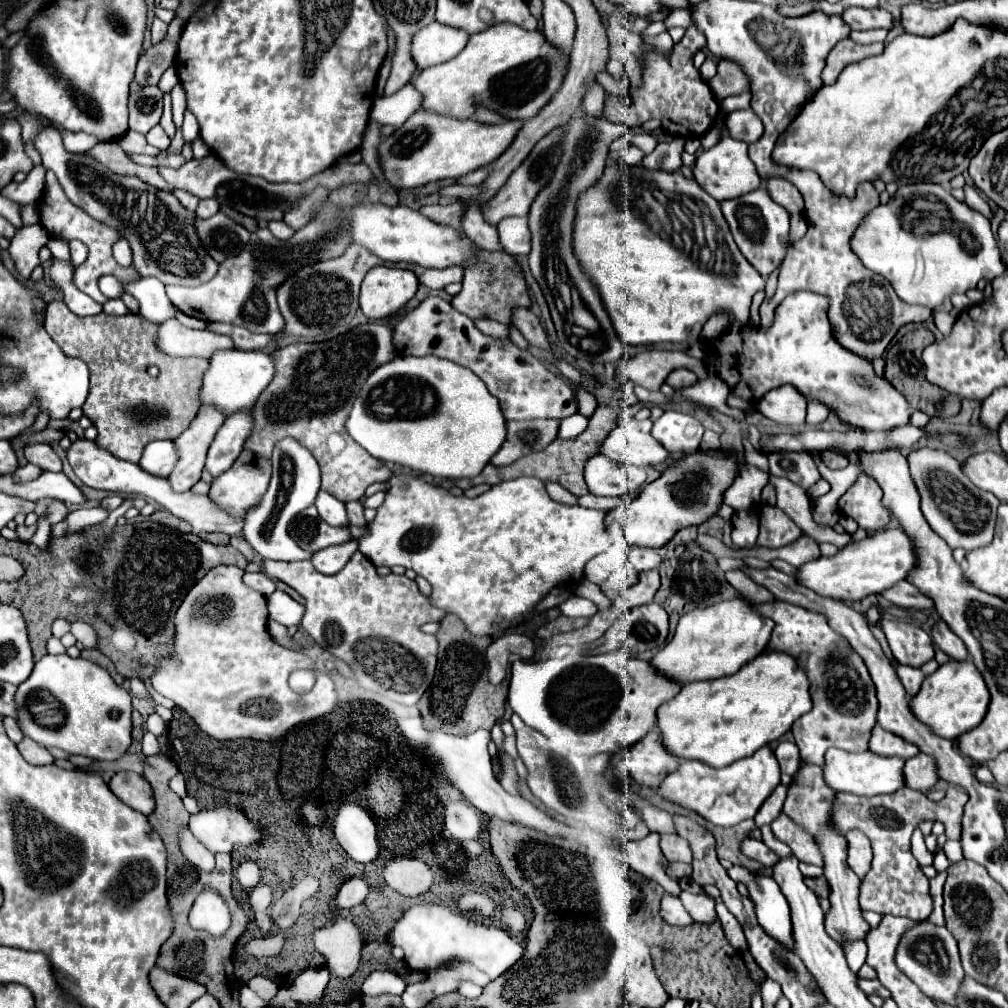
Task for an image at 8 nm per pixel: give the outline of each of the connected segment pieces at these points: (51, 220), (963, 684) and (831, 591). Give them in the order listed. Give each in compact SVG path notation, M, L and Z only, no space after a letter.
M46 171L46 181L44 181L44 191L42 191L42 197L38 201L38 215L40 215L40 225L46 229L46 233L56 239L62 239L62 241L70 241L70 239L78 239L82 241L86 247L88 247L88 258L86 261L77 267L74 272L74 285L80 289L80 291L86 293L94 301L98 303L105 303L108 298L102 295L102 292L98 287L98 279L102 275L114 275L118 277L120 281L124 283L130 283L130 281L136 281L140 279L140 273L134 269L134 267L122 267L114 261L112 257L112 245L120 239L120 233L102 223L102 221L96 221L92 219L86 211L80 211L80 207L76 207L62 191L56 175L52 175L52 171Z
M952 659L940 665L936 673L924 679L920 693L912 697L912 711L916 711L916 717L928 727L932 727L936 735L954 739L982 723L988 711L988 703L990 703L990 691L976 665L970 659L964 659L960 663Z
M882 529L872 533L862 541L854 541L840 549L834 557L818 557L800 567L796 581L800 585L812 587L818 595L834 597L842 601L858 601L866 595L880 593L884 589L894 587L904 581L908 573L914 569L916 555L914 545L904 529Z

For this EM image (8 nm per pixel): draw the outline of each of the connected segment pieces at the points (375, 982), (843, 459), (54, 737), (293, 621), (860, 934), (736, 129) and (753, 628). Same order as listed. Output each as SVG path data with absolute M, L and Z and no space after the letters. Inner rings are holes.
M374 971L366 977L362 985L364 995L398 995L401 996L406 989L406 983L394 971Z
M824 451L824 453L820 453L820 459L828 469L844 469L848 465L848 457L844 453L836 453L836 451Z
M66 653L42 657L36 663L32 675L18 685L14 699L16 699L18 725L22 733L34 739L42 747L60 747L70 755L84 755L100 761L114 761L122 757L132 743L130 693L120 685L116 685L106 669L82 657L72 659ZM38 689L48 691L56 701L62 703L66 721L60 727L48 727L38 723L38 715L36 715Z
M274 591L268 597L268 611L270 611L270 619L274 619L286 627L300 625L302 615L304 615L304 607L282 591Z
M802 765L796 779L788 785L788 793L786 793L782 811L800 829L808 831L818 843L818 849L820 849L820 855L822 855L822 861L824 861L824 865L822 865L824 877L826 877L828 887L830 887L830 897L828 897L830 909L824 913L824 927L826 927L826 933L838 945L842 945L846 941L866 939L866 935L870 931L870 925L864 921L864 917L860 913L860 905L858 905L860 879L856 877L856 873L846 863L848 841L832 825L832 805L834 805L834 801L836 801L836 791L832 791L832 787L828 787L822 767Z
M752 109L732 111L724 119L724 127L732 139L740 139L746 143L756 143L764 133L764 125Z
M744 597L720 601L712 607L682 615L672 641L658 651L658 655L652 659L652 665L682 685L732 675L744 663L766 651L772 629L774 621L768 617L762 619L752 601Z

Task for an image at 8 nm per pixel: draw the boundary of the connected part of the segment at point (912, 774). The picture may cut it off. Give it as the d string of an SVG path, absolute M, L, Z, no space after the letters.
M920 753L920 755L906 761L906 785L908 787L928 791L936 785L938 779L940 777L938 777L936 761L930 755Z

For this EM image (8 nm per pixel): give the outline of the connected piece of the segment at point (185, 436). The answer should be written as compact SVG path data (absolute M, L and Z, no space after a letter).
M202 407L190 427L174 441L176 447L180 447L180 459L168 477L174 491L188 491L200 481L208 447L224 421L226 415L216 407Z

